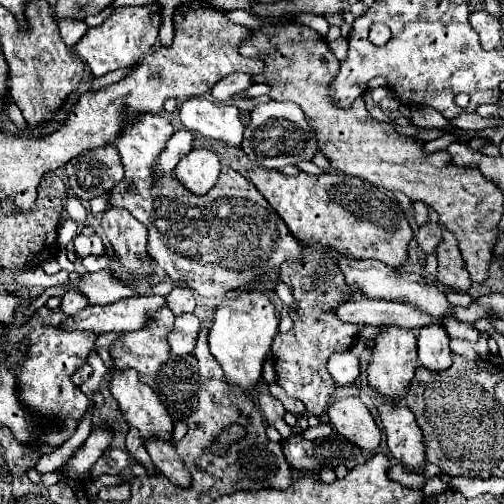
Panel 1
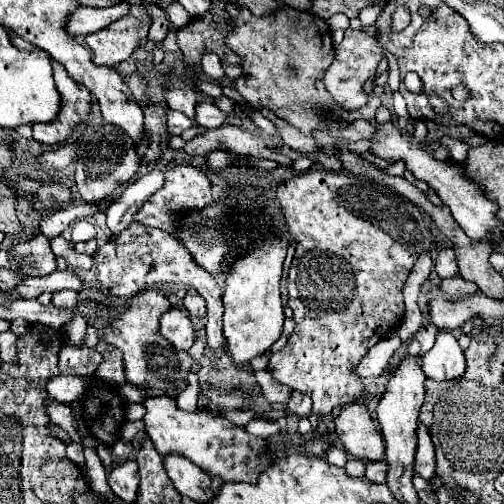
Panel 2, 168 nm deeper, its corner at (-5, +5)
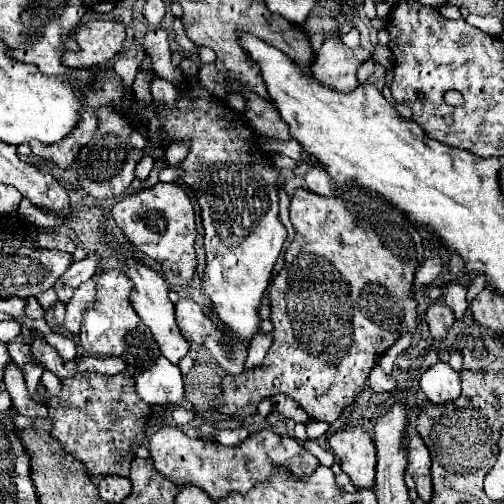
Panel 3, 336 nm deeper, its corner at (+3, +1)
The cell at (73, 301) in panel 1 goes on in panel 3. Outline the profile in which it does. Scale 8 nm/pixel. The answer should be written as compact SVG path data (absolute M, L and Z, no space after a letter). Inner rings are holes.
M28 298L28 300L26 300L26 306L24 306L24 314L26 314L28 318L42 318L46 312L44 312L44 308L36 302L36 298Z

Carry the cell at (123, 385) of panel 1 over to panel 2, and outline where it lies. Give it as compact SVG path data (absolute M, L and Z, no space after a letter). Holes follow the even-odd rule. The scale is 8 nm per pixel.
M148 396L142 404L146 408L144 426L146 434L154 442L156 450L166 454L182 454L198 468L212 476L220 476L226 482L256 482L266 464L260 464L258 452L264 446L262 438L256 438L244 430L244 426L232 424L224 416L212 412L184 412L170 396Z

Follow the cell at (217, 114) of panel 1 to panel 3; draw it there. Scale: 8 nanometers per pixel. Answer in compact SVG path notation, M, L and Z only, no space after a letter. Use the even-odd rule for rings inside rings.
M156 78L152 82L152 98L158 104L174 104L176 102L176 86L164 78Z

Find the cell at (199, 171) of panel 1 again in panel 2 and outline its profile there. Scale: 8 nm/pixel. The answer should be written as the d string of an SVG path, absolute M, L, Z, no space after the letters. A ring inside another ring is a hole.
M180 164L180 166L174 166L166 172L166 178L164 178L164 186L154 192L146 202L144 206L140 208L140 212L134 216L134 220L146 224L146 226L154 226L154 228L162 228L166 232L172 234L174 230L174 216L176 212L180 212L182 208L184 210L192 210L192 208L202 208L202 206L208 206L212 204L212 182L208 178L208 170L202 168L202 166L194 166L194 164Z

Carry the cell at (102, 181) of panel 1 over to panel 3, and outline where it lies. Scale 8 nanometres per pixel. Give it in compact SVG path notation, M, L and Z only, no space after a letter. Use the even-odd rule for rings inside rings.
M98 108L96 118L98 118L98 130L92 142L88 142L88 146L80 150L80 156L76 160L78 180L80 180L80 188L94 198L100 198L100 200L116 198L124 194L126 188L132 184L134 168L138 160L144 156L144 150L132 148L130 144L132 128L120 112L116 112L114 108Z

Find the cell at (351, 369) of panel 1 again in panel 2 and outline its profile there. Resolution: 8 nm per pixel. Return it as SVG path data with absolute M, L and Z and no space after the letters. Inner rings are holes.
M390 336L386 340L380 340L372 350L368 350L368 354L360 360L360 366L356 366L356 370L352 370L358 378L368 378L368 376L378 376L388 368L390 356L394 354L394 350L400 348L400 340L398 336Z

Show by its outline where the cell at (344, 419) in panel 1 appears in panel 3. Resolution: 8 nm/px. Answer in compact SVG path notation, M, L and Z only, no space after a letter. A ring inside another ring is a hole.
M362 428L338 430L328 440L332 452L340 460L342 472L350 476L358 490L372 488L376 476L376 446L372 436Z

